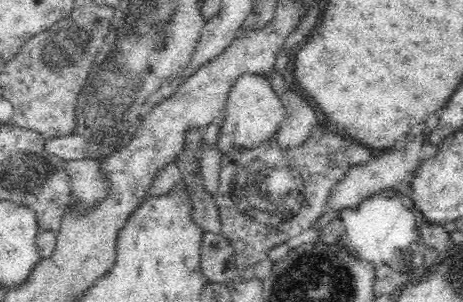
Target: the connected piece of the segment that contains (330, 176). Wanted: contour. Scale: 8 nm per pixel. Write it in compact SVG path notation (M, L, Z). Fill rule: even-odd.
M317 124L312 128L310 137L303 144L294 149L283 149L276 142L276 138L272 137L264 140L260 147L246 149L246 151L233 151L221 158L215 204L218 206L221 218L221 233L235 249L238 279L253 278L255 265L268 258L268 252L273 247L286 243L288 239L308 230L326 211L325 205L329 193L333 185L345 175L346 170L370 162L376 153L373 149L359 145L356 141L328 129L326 124Z

